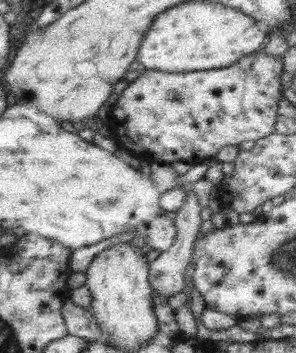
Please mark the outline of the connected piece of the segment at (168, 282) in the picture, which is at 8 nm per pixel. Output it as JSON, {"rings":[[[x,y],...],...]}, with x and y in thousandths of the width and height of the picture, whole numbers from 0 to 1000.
{"rings":[[[625,521],[618,538],[632,544],[625,581],[591,598],[591,632],[598,635],[598,671],[591,688],[564,711],[544,717],[517,742],[507,742],[507,796],[520,830],[537,830],[551,841],[584,841],[625,819],[625,785],[632,782],[632,756],[652,734],[652,717],[662,711],[666,683],[679,669],[679,581],[666,569],[652,524]]]}

